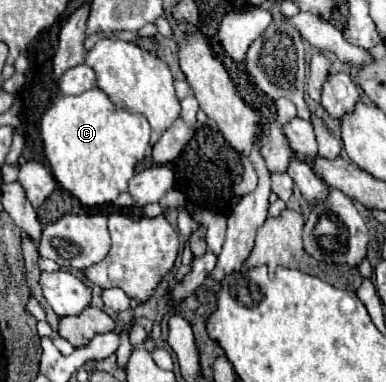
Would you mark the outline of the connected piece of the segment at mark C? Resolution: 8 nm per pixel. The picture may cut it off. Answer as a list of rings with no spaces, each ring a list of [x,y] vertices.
[[[90,88],[80,96],[60,96],[42,116],[40,134],[44,140],[46,160],[58,184],[76,196],[84,206],[98,206],[112,204],[122,192],[128,190],[128,180],[134,174],[136,164],[146,156],[150,124],[140,114],[130,114],[116,108],[100,88]]]

